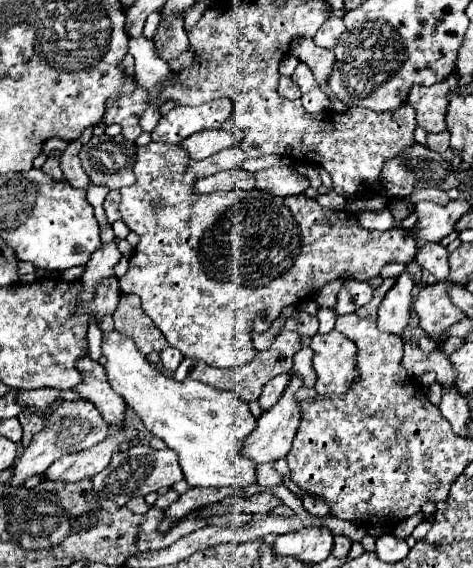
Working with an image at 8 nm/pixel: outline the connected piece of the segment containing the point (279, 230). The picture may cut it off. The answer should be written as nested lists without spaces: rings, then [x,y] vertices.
[[[151,142],[147,146],[139,146],[137,148],[137,156],[135,156],[135,166],[133,166],[133,174],[135,174],[135,184],[129,188],[121,188],[121,204],[119,204],[119,214],[121,220],[129,226],[129,230],[133,230],[141,240],[135,246],[135,254],[129,258],[129,270],[125,272],[125,276],[119,278],[121,284],[121,292],[123,294],[135,294],[141,298],[143,302],[143,310],[145,314],[155,322],[155,326],[165,334],[169,346],[177,348],[185,358],[195,358],[195,360],[203,360],[209,366],[217,366],[217,368],[233,368],[233,366],[243,366],[245,362],[253,360],[253,354],[257,354],[257,350],[253,348],[253,340],[251,340],[251,324],[257,318],[257,314],[261,310],[265,310],[269,314],[269,318],[277,318],[279,312],[289,306],[289,304],[299,304],[303,300],[311,300],[313,296],[317,296],[317,292],[327,284],[337,280],[343,274],[351,274],[357,280],[369,280],[379,276],[381,268],[389,262],[401,262],[401,264],[409,264],[415,258],[415,246],[413,246],[413,236],[407,236],[405,230],[401,228],[393,228],[387,232],[377,232],[377,230],[365,230],[359,226],[355,214],[349,216],[343,210],[325,210],[321,208],[315,200],[297,194],[297,196],[285,196],[285,198],[277,198],[273,194],[263,194],[261,190],[233,190],[233,192],[225,192],[225,194],[209,194],[209,196],[199,196],[193,194],[193,182],[195,178],[187,172],[187,162],[189,156],[185,154],[185,150],[181,146],[169,146],[169,144],[161,144],[161,142]]]

